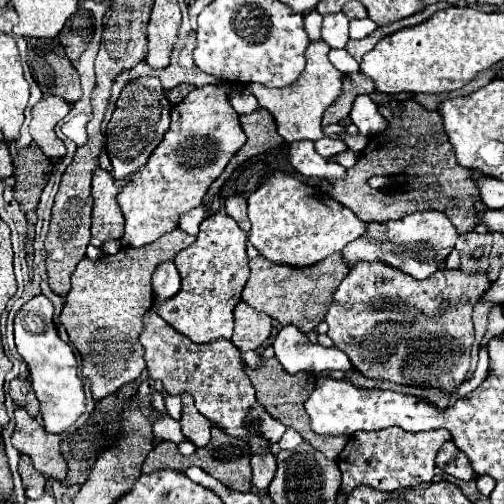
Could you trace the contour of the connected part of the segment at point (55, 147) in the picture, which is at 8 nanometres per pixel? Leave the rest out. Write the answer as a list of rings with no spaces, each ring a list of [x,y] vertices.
[[[44,96],[34,108],[32,108],[32,120],[30,120],[30,134],[36,146],[48,156],[48,158],[62,158],[66,154],[66,148],[62,140],[56,136],[54,126],[70,112],[70,104],[64,102],[60,96]]]

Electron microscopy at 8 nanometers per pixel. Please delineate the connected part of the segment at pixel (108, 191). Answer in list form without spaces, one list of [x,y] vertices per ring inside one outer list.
[[[98,168],[92,176],[92,244],[102,246],[106,240],[120,240],[124,234],[124,216],[116,204],[118,182],[114,176]]]

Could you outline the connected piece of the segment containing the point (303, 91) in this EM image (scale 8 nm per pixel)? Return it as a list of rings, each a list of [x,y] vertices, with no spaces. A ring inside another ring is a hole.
[[[324,40],[310,42],[308,50],[306,50],[306,68],[300,74],[300,78],[296,80],[296,84],[292,84],[288,88],[268,88],[262,84],[248,86],[248,90],[256,96],[256,100],[262,104],[262,108],[268,110],[270,114],[274,114],[278,134],[286,142],[296,142],[296,140],[316,142],[316,140],[324,138],[322,124],[320,124],[322,114],[336,100],[336,96],[340,94],[340,88],[342,88],[342,74],[330,64],[328,50],[330,50],[330,46]]]

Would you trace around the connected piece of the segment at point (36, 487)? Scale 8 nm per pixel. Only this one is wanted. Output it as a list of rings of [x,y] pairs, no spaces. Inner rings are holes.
[[[26,454],[20,456],[20,466],[18,466],[18,472],[22,476],[22,484],[24,484],[24,490],[26,490],[26,496],[28,498],[40,498],[42,492],[44,492],[44,476],[32,466],[30,458]]]

